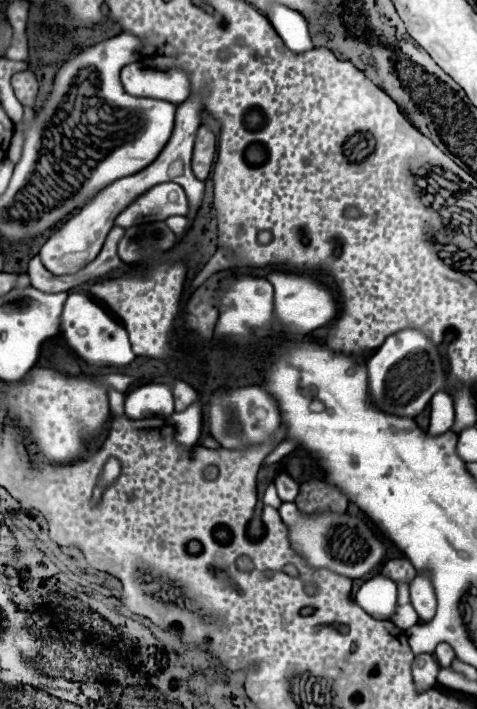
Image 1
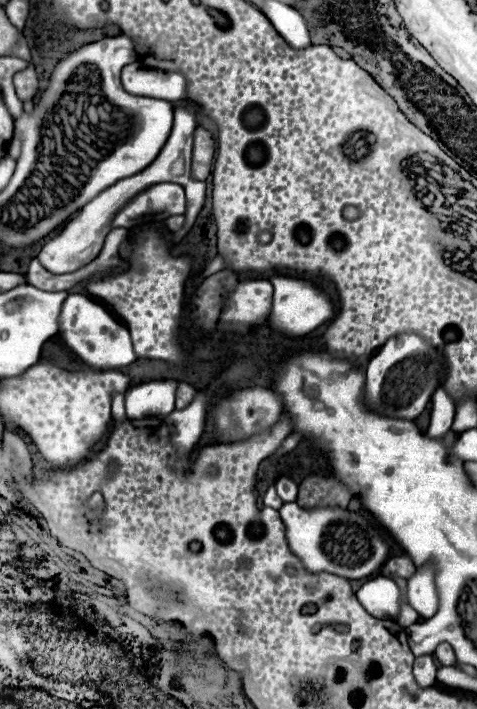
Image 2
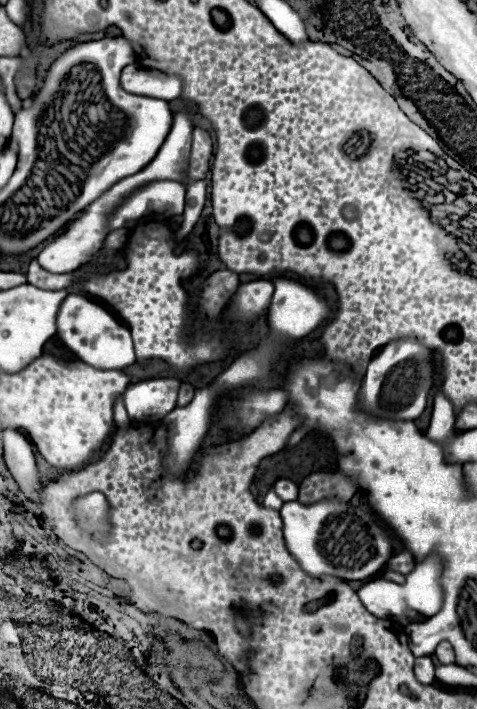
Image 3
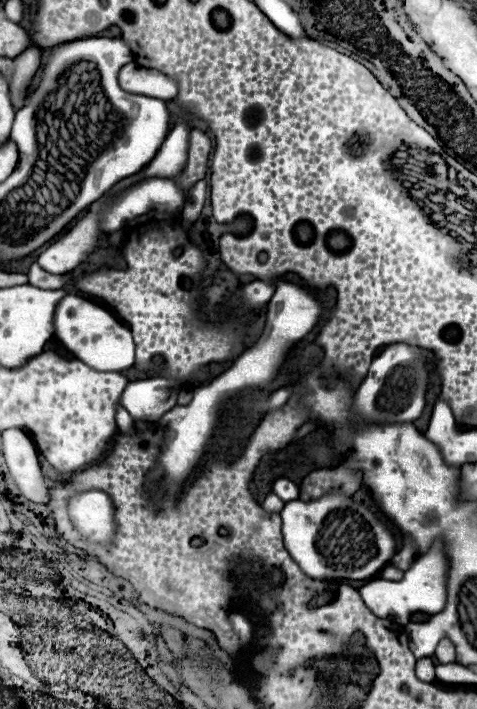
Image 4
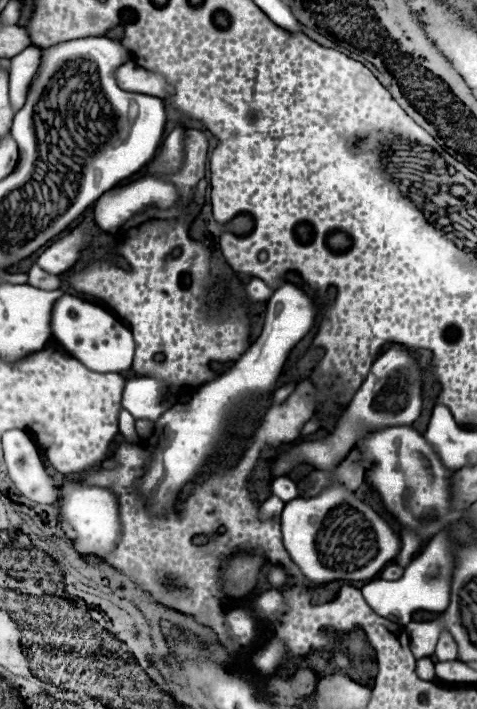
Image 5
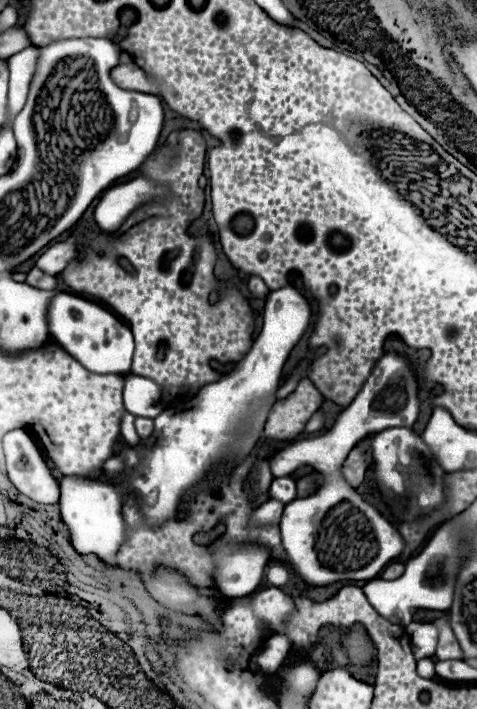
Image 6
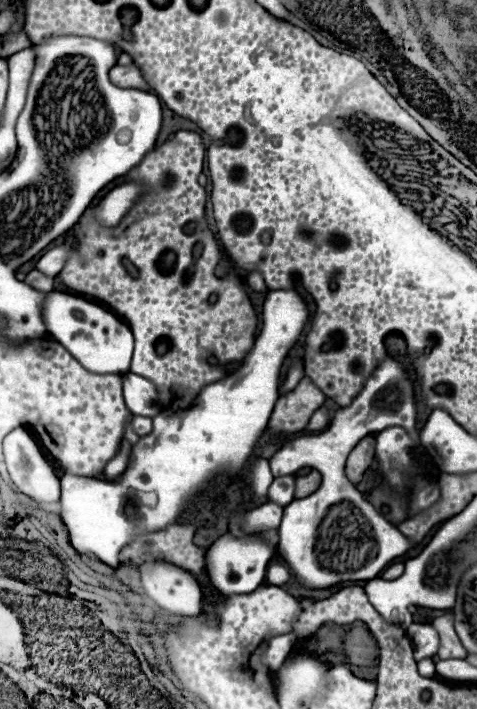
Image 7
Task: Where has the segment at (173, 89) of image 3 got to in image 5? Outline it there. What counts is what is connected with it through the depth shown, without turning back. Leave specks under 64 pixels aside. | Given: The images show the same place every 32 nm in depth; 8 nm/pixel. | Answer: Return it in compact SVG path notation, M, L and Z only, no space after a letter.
M126 62L116 70L116 82L122 90L128 92L138 92L138 94L148 94L148 96L158 96L166 98L168 94L174 92L174 88L166 82L164 76L156 72L148 72L134 62Z

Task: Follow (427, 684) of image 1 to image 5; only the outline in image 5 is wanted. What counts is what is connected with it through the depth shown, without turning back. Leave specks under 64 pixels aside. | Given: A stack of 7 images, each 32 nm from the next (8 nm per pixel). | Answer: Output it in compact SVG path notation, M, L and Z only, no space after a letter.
M422 658L422 660L418 660L418 664L416 664L416 674L418 674L422 680L435 680L436 674L434 662L432 662L430 658Z

